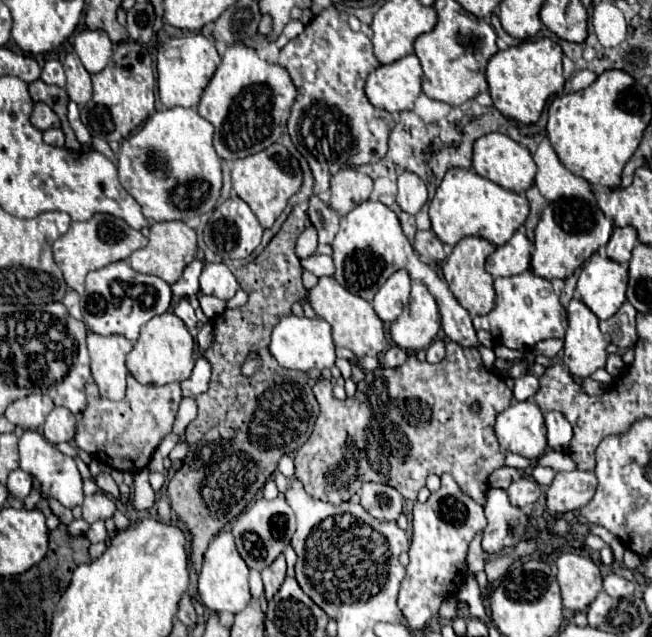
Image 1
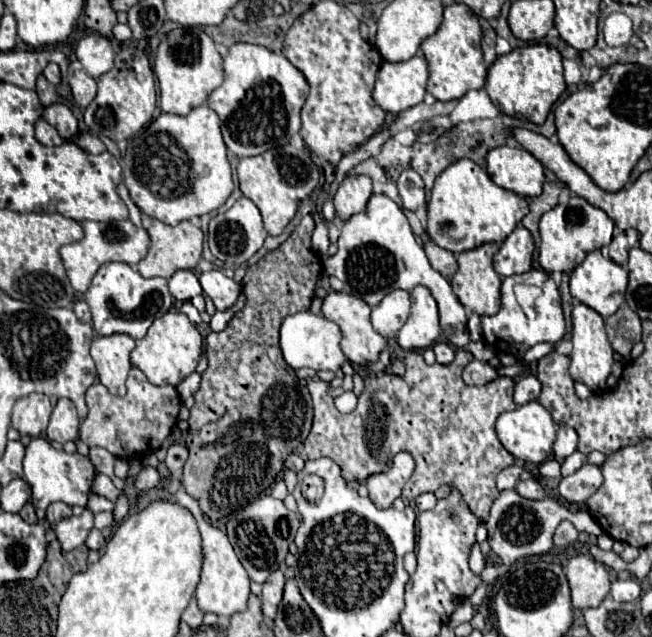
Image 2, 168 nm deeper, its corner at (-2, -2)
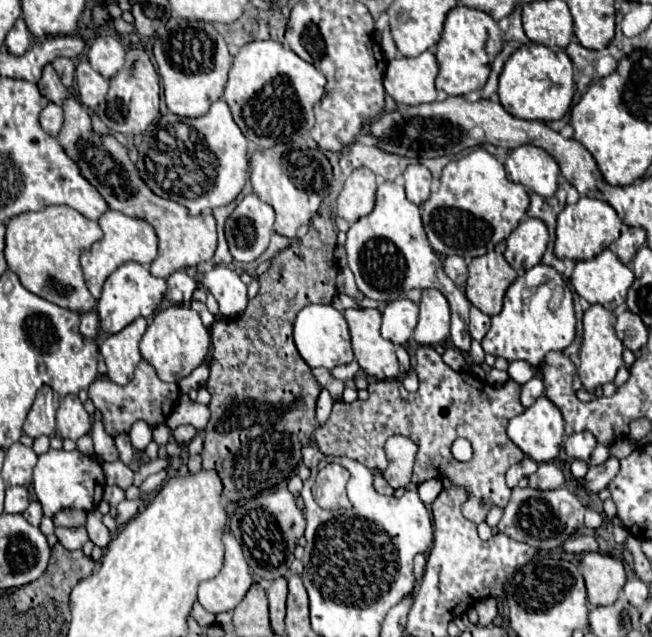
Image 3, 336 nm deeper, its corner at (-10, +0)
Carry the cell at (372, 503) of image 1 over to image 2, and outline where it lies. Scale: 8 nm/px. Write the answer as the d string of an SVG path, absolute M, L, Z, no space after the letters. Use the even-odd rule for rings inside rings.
M401 451L393 457L393 463L387 471L375 473L367 479L371 499L375 501L377 507L381 507L381 509L391 507L393 499L401 497L401 489L407 483L407 479L411 477L413 467L415 467L413 457L407 451Z

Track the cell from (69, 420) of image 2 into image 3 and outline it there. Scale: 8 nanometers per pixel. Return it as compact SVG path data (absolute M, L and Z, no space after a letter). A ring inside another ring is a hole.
M67 395L57 409L57 433L63 439L77 441L91 431L91 415L85 411L77 395Z

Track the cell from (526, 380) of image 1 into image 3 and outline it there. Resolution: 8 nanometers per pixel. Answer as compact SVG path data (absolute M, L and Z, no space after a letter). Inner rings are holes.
M533 377L531 381L527 381L523 387L521 387L521 403L525 407L533 405L537 397L543 395L543 379L541 377Z

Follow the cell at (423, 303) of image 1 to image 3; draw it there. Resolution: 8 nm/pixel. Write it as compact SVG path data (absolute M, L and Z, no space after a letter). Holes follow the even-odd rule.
M425 289L419 301L419 323L413 339L419 345L437 345L449 337L449 303L439 289Z

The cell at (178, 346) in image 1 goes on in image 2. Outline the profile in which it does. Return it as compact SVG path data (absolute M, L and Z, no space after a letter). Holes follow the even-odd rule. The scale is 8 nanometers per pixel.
M167 311L163 317L155 319L147 335L137 341L137 347L131 351L133 367L141 369L153 385L177 385L187 375L191 375L201 359L203 337L187 315L179 311Z

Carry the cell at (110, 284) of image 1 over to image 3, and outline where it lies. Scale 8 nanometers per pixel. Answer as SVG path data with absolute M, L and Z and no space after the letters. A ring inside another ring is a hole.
M127 261L123 265L119 265L107 277L107 281L103 285L103 293L97 301L99 327L105 333L119 333L121 329L125 329L129 323L133 323L139 317L151 319L159 311L165 295L167 295L167 281L165 279L153 277L147 267L143 267L135 261Z

